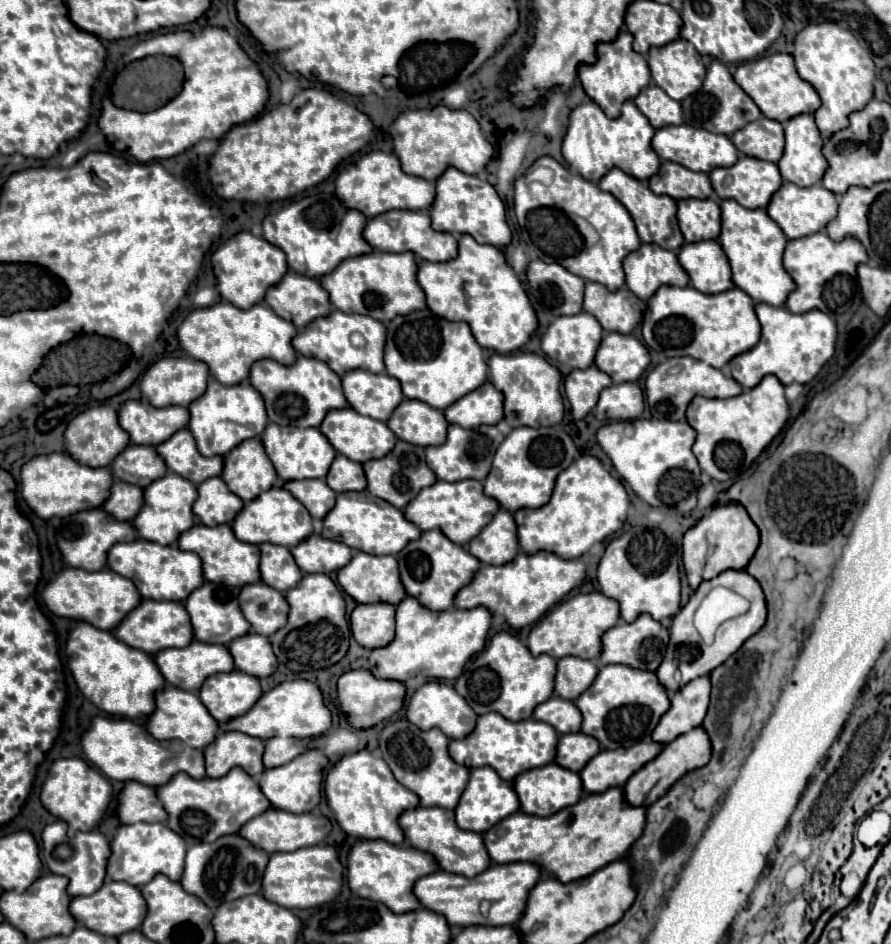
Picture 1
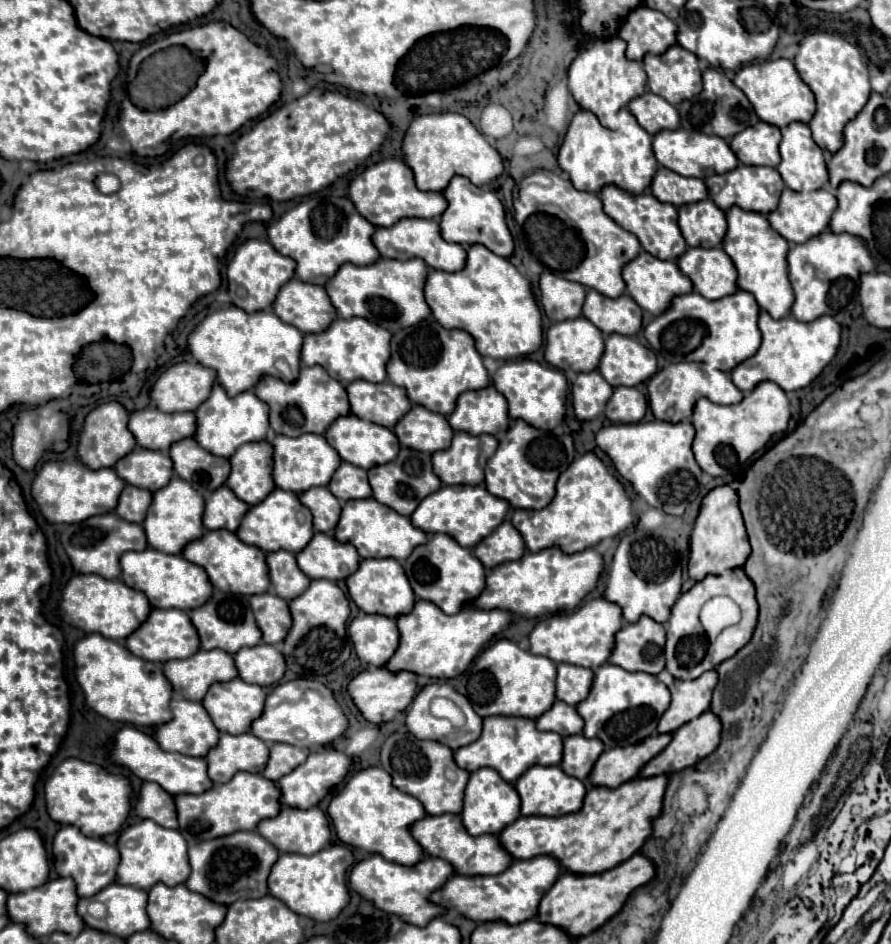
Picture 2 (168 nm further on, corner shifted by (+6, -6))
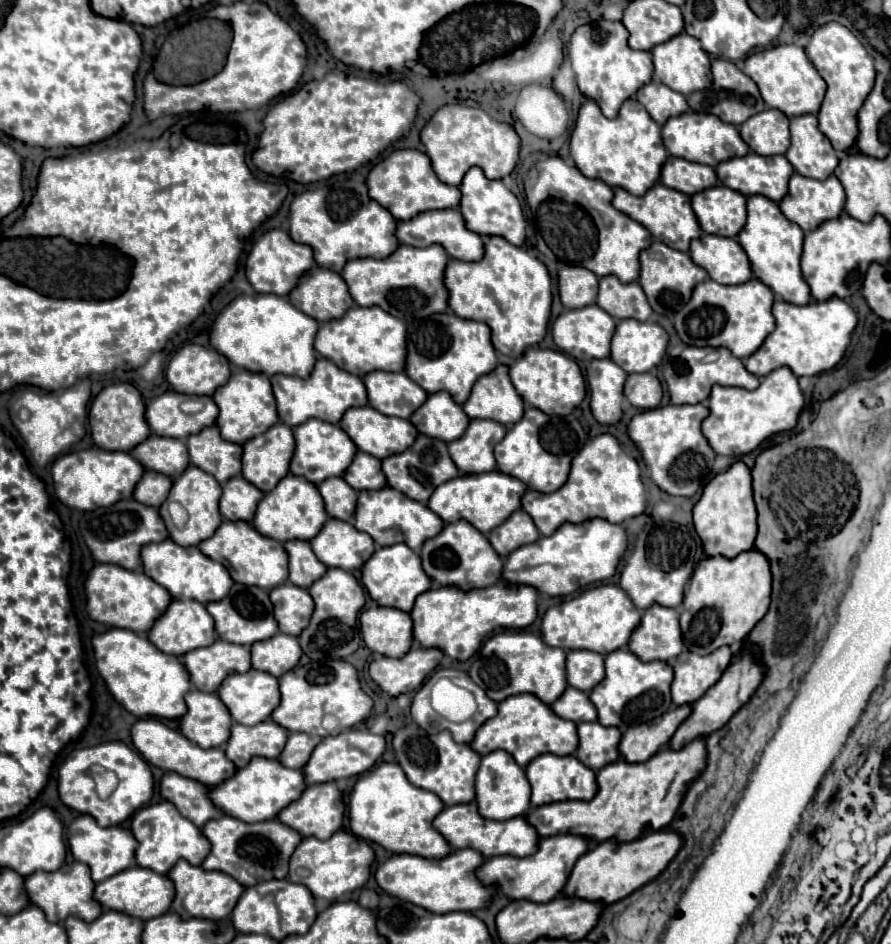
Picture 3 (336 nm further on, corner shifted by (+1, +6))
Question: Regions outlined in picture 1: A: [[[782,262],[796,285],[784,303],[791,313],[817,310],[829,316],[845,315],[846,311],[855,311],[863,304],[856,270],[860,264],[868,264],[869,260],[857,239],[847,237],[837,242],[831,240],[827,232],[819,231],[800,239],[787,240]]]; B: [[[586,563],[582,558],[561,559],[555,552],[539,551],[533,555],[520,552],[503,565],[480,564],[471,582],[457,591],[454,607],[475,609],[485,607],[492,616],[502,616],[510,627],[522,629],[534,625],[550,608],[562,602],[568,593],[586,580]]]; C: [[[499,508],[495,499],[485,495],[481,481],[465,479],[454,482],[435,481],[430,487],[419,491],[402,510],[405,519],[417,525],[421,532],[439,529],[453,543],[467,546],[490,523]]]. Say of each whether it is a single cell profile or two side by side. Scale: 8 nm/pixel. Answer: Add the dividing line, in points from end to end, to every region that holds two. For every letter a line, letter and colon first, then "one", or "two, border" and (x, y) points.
A: one
B: one
C: one

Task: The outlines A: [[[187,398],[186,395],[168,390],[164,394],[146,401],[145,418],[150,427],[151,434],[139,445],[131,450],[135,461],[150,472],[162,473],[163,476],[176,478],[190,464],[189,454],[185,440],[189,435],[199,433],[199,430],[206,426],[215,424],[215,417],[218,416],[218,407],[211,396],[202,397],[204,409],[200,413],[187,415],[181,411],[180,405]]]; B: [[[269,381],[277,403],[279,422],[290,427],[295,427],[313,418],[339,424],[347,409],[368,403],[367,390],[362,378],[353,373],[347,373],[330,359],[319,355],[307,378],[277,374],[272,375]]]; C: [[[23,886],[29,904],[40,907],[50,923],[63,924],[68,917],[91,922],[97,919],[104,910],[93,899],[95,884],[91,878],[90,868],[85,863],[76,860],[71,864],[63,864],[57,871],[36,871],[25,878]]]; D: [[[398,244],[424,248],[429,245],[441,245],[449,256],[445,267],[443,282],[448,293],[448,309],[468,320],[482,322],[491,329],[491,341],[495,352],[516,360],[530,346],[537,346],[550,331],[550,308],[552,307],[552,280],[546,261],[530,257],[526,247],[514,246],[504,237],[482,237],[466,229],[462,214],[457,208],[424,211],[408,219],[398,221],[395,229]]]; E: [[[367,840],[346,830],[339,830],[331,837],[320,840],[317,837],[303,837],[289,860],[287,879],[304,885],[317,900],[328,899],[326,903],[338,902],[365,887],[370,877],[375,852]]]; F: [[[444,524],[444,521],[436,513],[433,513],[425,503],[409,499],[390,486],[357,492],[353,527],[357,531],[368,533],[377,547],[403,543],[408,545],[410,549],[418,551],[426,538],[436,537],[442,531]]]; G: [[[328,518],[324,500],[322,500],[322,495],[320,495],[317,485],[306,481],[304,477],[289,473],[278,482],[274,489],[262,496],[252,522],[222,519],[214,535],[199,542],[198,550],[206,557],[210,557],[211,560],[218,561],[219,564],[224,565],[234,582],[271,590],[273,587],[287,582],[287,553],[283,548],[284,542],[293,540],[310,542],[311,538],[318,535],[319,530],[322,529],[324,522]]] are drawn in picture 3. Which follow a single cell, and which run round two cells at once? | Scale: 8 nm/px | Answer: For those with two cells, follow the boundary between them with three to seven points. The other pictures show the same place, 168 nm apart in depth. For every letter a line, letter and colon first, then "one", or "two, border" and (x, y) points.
A: two, border (151, 434), (168, 436), (184, 440)
B: one
C: one
D: two, border (483, 237), (482, 256), (478, 260), (466, 261), (452, 257), (449, 258)
E: one
F: one
G: two, border (251, 522), (261, 534), (283, 543)

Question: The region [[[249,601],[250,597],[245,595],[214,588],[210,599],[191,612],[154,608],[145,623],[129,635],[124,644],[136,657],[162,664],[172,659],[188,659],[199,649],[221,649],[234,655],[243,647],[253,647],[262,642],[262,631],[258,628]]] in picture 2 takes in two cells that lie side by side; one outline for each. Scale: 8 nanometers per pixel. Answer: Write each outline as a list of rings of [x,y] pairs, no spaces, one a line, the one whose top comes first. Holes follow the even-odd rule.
[[[214,588],[210,599],[204,605],[197,606],[197,609],[189,612],[190,621],[200,637],[200,649],[221,649],[234,655],[243,647],[259,645],[262,642],[262,631],[258,628],[249,601],[250,597],[245,595]]]
[[[152,609],[149,618],[137,631],[133,632],[124,644],[136,657],[145,661],[165,664],[172,659],[188,659],[200,649],[200,637],[193,622],[190,621],[189,612],[181,609]]]

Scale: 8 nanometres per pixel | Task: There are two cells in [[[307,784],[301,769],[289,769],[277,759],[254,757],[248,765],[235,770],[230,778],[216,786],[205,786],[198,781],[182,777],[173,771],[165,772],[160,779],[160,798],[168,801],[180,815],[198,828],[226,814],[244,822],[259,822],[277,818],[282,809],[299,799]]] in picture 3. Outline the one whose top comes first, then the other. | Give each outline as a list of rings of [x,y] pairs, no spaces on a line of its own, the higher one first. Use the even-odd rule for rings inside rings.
[[[254,757],[230,778],[209,787],[207,797],[215,809],[227,816],[244,822],[259,822],[277,818],[282,809],[299,799],[306,786],[301,769],[289,769],[281,765],[278,758]]]
[[[173,771],[165,772],[160,779],[160,798],[168,801],[180,815],[192,821],[198,828],[221,816],[207,797],[208,786],[198,781],[182,777]]]

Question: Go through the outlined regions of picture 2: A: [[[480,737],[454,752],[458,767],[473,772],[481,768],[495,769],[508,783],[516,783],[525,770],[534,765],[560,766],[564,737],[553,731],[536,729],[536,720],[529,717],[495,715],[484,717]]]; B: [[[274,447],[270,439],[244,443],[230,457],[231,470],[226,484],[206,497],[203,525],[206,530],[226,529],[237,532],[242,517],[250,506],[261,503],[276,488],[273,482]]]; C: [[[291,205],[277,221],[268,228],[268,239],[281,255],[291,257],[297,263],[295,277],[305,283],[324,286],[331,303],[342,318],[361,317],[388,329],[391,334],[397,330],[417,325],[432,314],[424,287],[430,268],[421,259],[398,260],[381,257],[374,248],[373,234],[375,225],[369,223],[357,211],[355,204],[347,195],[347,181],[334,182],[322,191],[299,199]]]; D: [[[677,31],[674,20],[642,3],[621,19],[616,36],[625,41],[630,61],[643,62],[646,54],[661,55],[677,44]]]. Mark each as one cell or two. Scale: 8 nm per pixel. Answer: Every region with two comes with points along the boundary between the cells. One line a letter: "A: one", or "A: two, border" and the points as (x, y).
A: one
B: two, border (225, 486), (238, 497), (250, 505)
C: two, border (380, 256), (370, 264), (360, 265), (346, 262), (324, 286)
D: one

